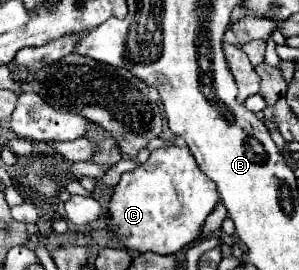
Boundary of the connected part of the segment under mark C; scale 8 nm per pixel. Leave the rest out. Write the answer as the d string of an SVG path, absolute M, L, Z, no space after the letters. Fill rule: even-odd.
M172 146L172 148L160 148L154 150L148 158L148 162L138 164L136 170L126 172L118 186L114 188L114 194L110 198L108 212L104 214L108 232L118 240L120 246L126 250L134 250L138 254L154 252L154 254L174 254L188 244L192 244L196 238L200 238L202 226L206 216L214 210L218 202L218 190L212 180L208 180L206 174L198 168L194 156L186 146Z

